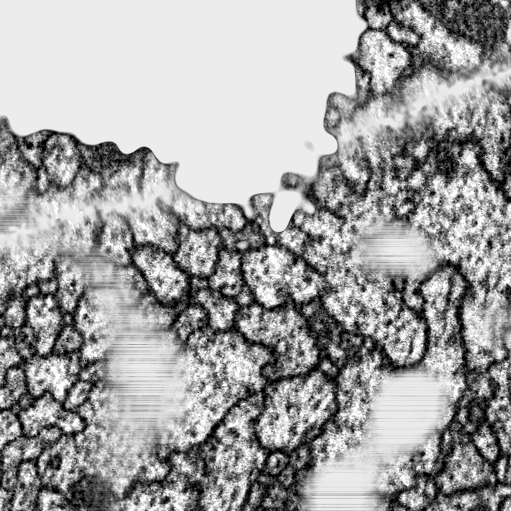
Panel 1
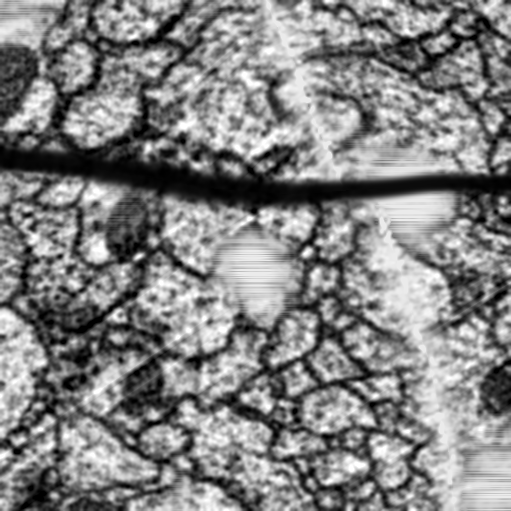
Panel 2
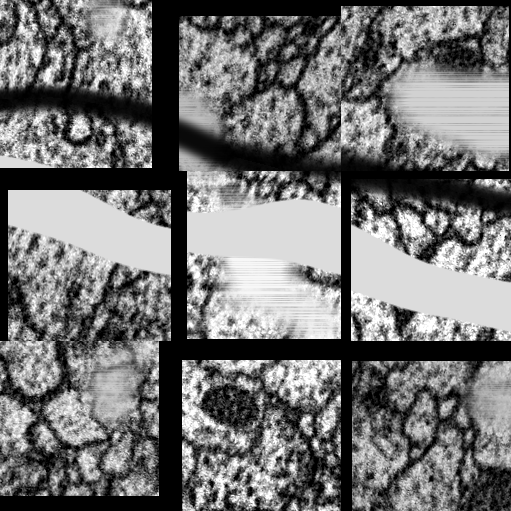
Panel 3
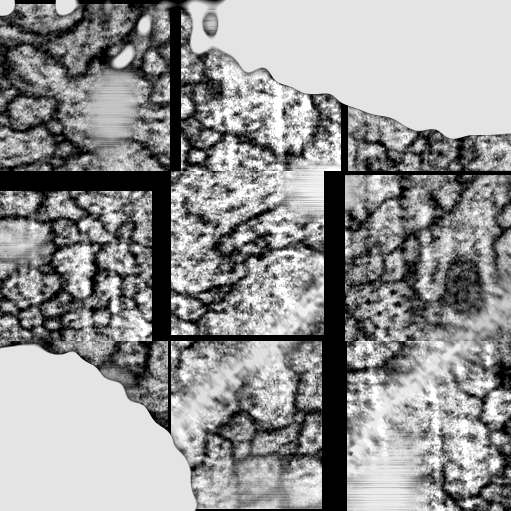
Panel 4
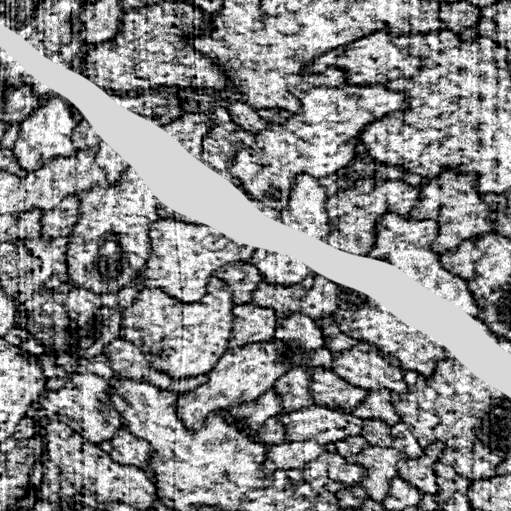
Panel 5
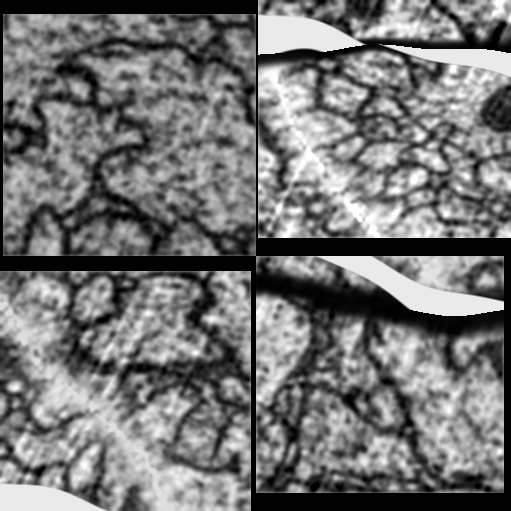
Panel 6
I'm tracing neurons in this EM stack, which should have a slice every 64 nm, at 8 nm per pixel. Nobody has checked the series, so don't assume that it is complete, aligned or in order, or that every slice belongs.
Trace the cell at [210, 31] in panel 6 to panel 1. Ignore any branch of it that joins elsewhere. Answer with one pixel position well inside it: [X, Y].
[463, 220]

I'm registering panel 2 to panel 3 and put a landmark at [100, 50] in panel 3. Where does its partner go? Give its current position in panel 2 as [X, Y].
[433, 99]

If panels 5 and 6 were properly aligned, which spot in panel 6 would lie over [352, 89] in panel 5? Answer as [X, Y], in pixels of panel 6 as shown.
[91, 107]

